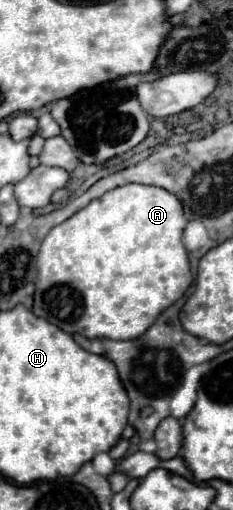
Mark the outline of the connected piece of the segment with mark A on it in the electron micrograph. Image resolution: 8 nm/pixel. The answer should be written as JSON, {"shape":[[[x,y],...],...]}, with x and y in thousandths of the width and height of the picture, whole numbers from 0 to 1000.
{"shape":[[[558,359],[558,363],[498,367],[498,371],[464,375],[464,378],[446,378],[438,386],[386,394],[361,410],[318,418],[300,429],[283,429],[275,437],[240,441],[197,461],[197,469],[180,473],[180,484],[172,484],[172,496],[163,496],[163,543],[155,543],[155,575],[146,575],[146,606],[137,606],[146,618],[189,622],[197,629],[249,637],[283,653],[343,653],[343,657],[361,657],[378,665],[515,665],[515,669],[541,669],[541,665],[601,661],[670,629],[670,622],[704,606],[721,606],[747,590],[764,590],[798,575],[798,567],[824,555],[807,496],[798,496],[798,488],[781,480],[790,445],[798,445],[798,425],[790,425],[773,394],[738,378],[695,371],[695,367]]]}

